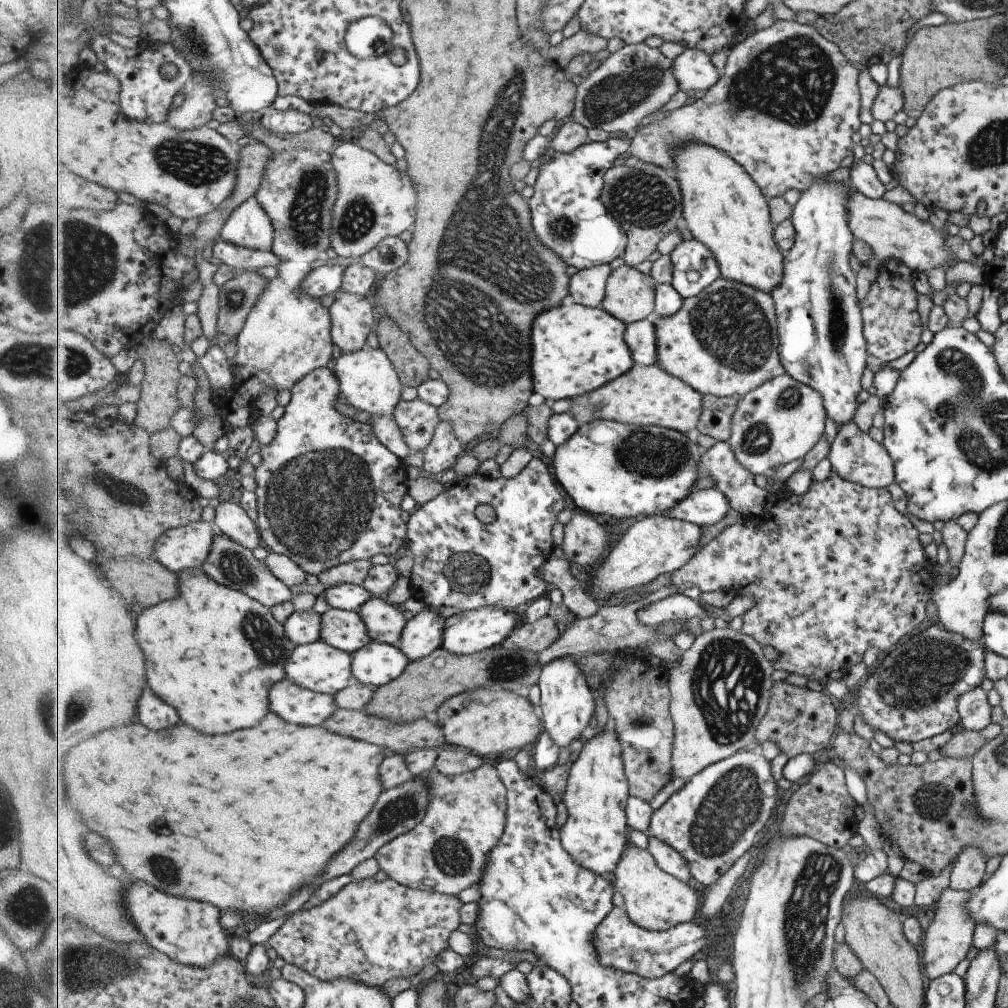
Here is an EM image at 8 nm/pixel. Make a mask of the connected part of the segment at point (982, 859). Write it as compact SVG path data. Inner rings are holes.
M963 846L951 866L949 873L949 888L951 890L973 891L984 878L987 854L983 854L975 846Z

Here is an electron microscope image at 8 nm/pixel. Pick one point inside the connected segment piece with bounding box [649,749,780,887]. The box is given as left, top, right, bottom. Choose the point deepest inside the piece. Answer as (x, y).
(713, 819)

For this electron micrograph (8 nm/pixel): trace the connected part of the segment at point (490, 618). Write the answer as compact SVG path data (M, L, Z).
M484 606L478 609L471 609L451 615L447 618L445 636L443 636L443 648L451 654L472 655L493 649L493 646L500 646L501 642L511 636L519 624L519 615L522 609L509 612L501 607Z

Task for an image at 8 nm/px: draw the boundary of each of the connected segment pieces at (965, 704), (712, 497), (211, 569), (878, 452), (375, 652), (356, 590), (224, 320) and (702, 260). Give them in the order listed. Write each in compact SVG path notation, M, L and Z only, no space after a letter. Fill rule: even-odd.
M979 686L969 688L961 696L957 696L955 704L958 712L958 722L963 729L980 731L991 724L991 706L987 702L987 694Z
M711 488L696 490L683 502L679 502L675 509L663 510L658 514L705 527L723 520L723 516L731 512L731 508L729 498L721 490Z
M219 530L214 532L214 544L209 558L203 563L201 569L209 576L215 578L215 582L221 582L223 586L234 587L235 590L243 590L263 603L263 606L272 609L273 606L282 605L283 602L290 602L293 596L290 586L287 586L283 579L270 569L270 565L266 560L259 560L254 551L241 546L237 542L233 542Z
M855 422L837 427L837 432L827 452L830 468L835 470L839 478L867 487L868 489L887 488L894 481L893 462L880 443L869 438L865 432L857 428Z
M372 641L365 648L353 653L354 679L375 688L393 682L406 672L409 658L396 646Z
M347 583L327 587L320 596L334 609L357 611L367 600L371 600L374 594L363 585Z
M247 270L219 287L219 312L217 322L217 332L226 334L229 337L237 337L247 324L247 318L255 304L259 302L261 292L269 284L269 279L260 276L256 270Z
M697 238L683 240L670 254L672 285L683 298L697 297L722 277L715 254Z

